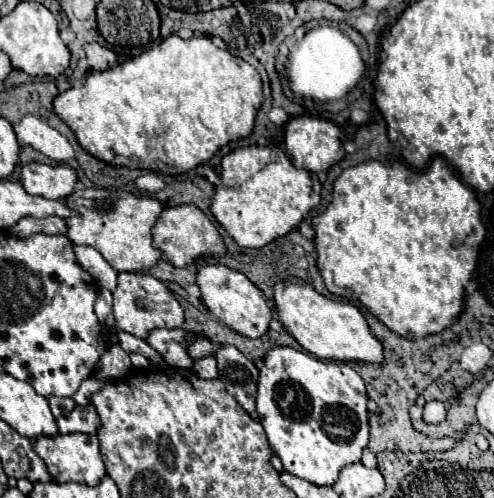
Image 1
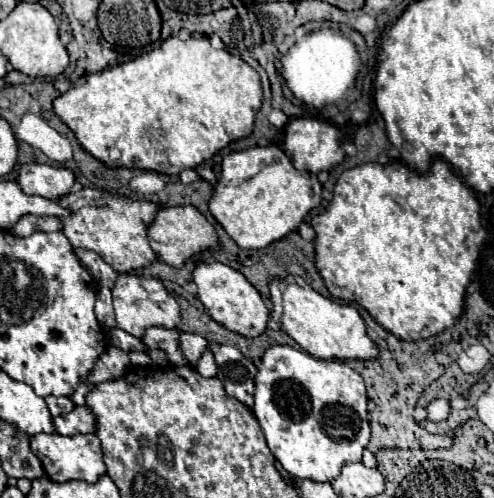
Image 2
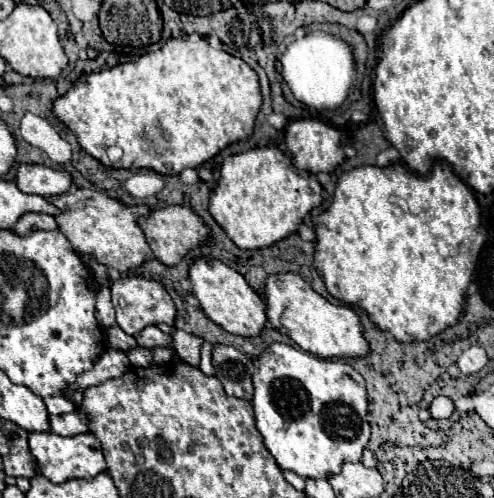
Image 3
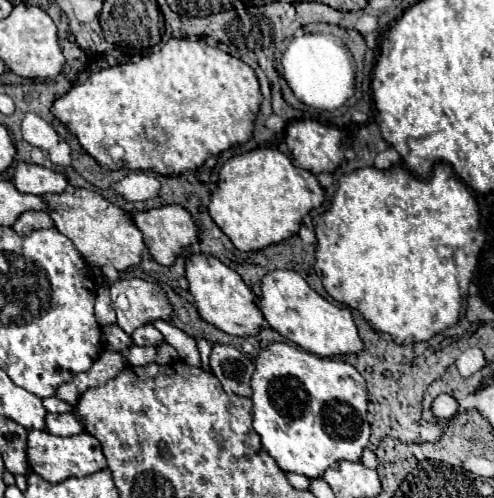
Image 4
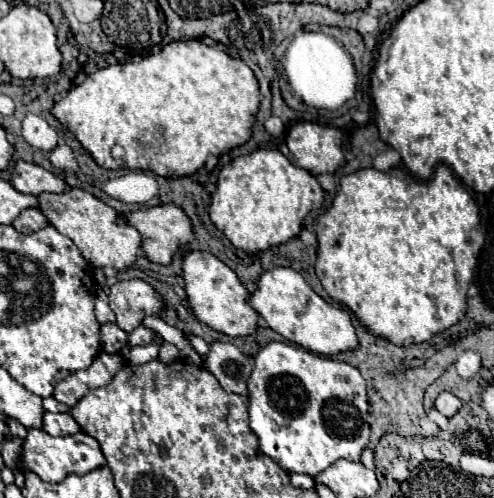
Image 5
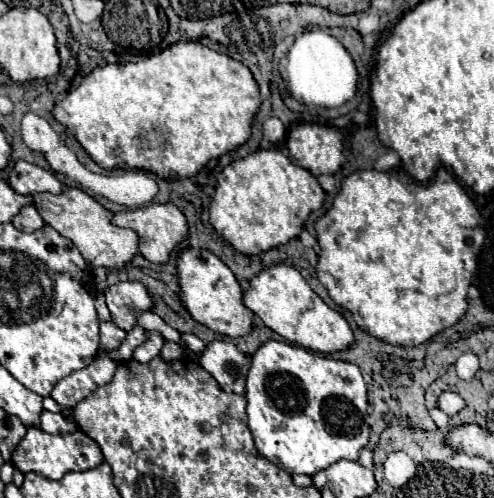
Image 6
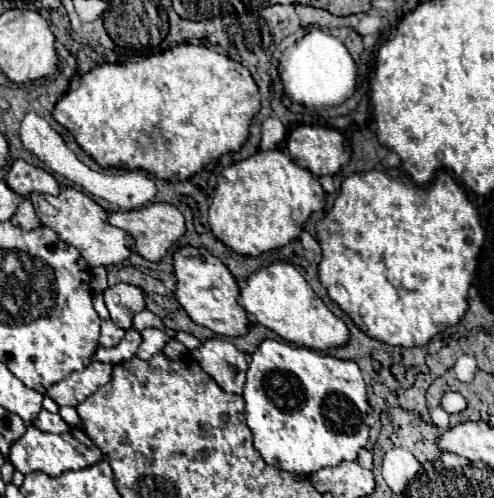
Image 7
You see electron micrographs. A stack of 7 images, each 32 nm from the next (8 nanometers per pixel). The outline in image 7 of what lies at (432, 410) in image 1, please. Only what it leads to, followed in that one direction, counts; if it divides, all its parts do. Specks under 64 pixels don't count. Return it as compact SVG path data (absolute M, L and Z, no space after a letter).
M446 392L440 400L440 406L448 412L448 414L458 414L466 408L466 400L458 394L458 392Z

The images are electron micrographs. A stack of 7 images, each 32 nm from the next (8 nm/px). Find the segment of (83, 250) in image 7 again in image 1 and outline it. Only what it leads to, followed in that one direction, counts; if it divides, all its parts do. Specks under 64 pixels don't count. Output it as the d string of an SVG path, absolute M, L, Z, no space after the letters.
M80 188L76 190L72 196L68 196L64 200L72 210L76 210L76 216L68 218L68 238L72 240L72 244L86 244L96 248L98 252L102 252L104 260L116 270L128 270L128 272L140 272L140 270L150 270L154 268L160 258L162 252L158 248L154 248L152 244L152 228L158 220L158 216L162 214L162 210L166 208L166 202L160 202L156 198L148 198L148 196L134 196L126 190L104 190L104 188Z

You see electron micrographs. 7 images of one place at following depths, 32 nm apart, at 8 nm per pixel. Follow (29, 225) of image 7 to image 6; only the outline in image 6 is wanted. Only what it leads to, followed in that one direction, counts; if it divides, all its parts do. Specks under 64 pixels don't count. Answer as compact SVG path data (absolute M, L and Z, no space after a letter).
M28 204L28 206L24 206L24 208L20 210L20 214L12 220L12 224L14 224L14 228L18 228L18 230L22 230L22 232L34 232L34 230L38 230L38 228L44 226L44 220L42 220L42 216L38 214L38 210L36 210L32 204Z

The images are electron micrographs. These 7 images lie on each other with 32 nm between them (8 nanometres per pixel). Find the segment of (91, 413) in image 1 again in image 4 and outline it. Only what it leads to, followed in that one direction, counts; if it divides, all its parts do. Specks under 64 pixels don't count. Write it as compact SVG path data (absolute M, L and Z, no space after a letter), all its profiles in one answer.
M72 412L70 414L48 414L46 416L48 432L56 436L74 436L84 432L84 424L80 418L76 418Z

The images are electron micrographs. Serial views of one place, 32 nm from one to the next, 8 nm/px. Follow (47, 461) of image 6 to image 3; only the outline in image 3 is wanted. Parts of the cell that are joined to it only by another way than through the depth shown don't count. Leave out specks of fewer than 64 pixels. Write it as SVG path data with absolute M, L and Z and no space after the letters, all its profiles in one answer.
M46 432L30 434L30 452L36 456L40 474L52 482L66 482L70 478L92 480L96 474L106 472L106 462L100 450L100 440L94 434L76 434L70 438Z

